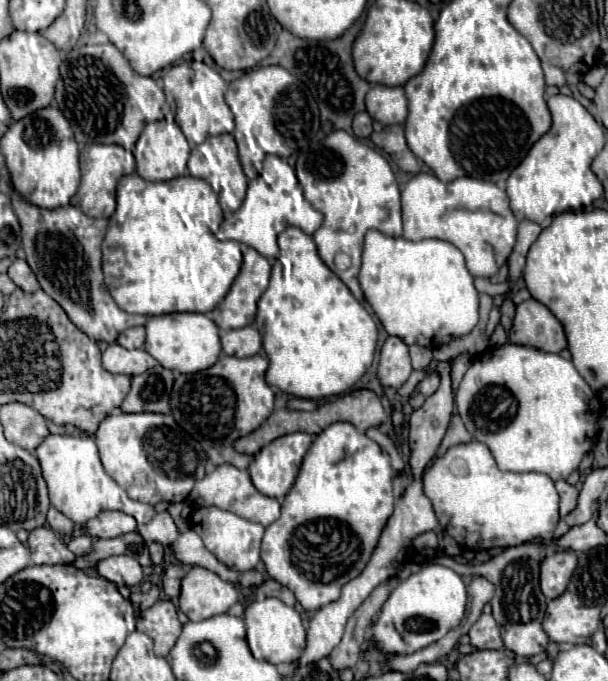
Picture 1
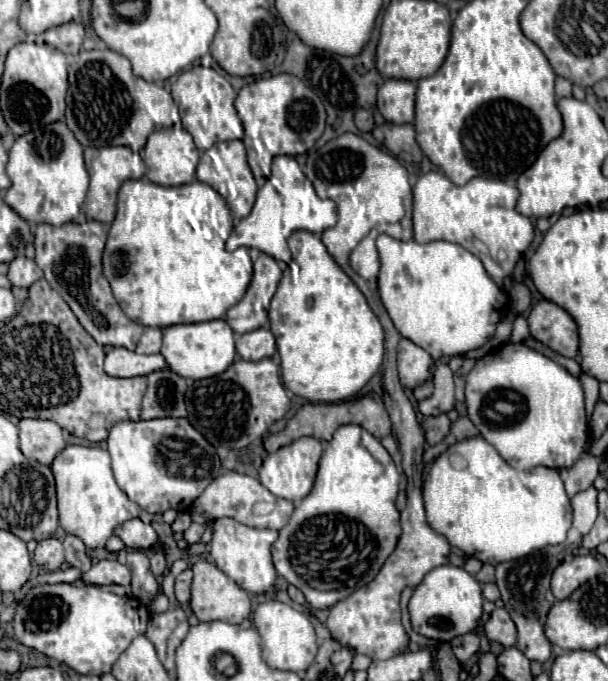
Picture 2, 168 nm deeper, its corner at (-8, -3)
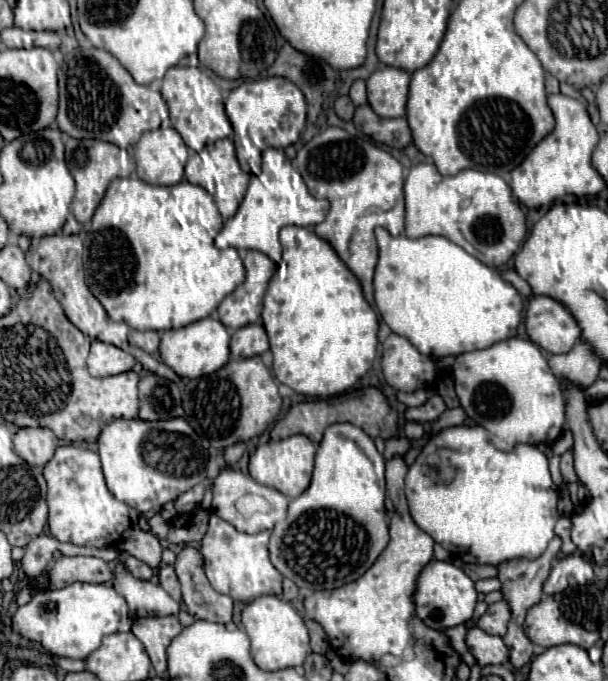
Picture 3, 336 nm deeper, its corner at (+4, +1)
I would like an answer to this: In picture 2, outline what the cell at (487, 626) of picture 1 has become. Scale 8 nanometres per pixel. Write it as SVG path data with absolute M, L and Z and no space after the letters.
M494 609L490 621L484 627L484 633L490 641L496 641L504 647L512 647L516 643L516 625L506 609Z

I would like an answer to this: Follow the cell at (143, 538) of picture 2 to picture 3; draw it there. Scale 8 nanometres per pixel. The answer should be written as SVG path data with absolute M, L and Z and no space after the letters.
M126 529L122 533L122 539L118 541L118 549L134 555L136 559L148 563L152 569L156 569L160 565L160 557L162 557L162 547L156 535L142 529Z

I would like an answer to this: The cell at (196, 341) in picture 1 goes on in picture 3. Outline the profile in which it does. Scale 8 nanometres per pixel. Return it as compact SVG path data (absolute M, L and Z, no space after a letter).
M212 317L194 321L186 327L180 329L170 329L160 333L160 357L162 361L180 377L192 379L192 377L202 377L208 373L214 373L220 369L220 365L226 365L230 359L230 333L228 329Z

